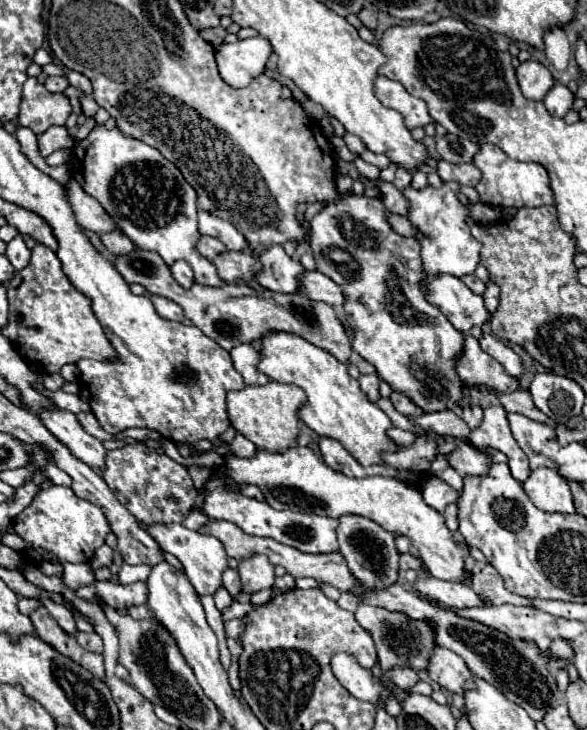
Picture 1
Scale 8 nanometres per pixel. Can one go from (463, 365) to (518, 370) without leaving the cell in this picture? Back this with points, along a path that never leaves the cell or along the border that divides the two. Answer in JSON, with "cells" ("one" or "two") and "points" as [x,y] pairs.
{"cells":"two","points":[[478,339],[482,350],[492,356],[494,360],[497,360],[508,376],[519,379]]}

